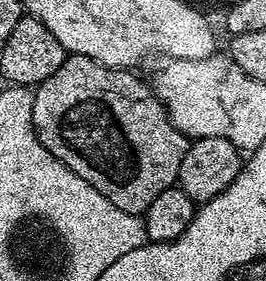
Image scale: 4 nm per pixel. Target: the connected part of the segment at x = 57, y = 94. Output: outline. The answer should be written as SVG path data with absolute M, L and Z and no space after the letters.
M68 54L63 67L33 89L33 130L39 143L43 143L55 159L71 167L75 175L87 179L87 183L111 199L119 211L143 215L158 195L177 185L179 167L191 141L169 122L165 104L157 98L150 82L140 81L137 76L128 69L103 67L103 63L87 59L87 55Z

